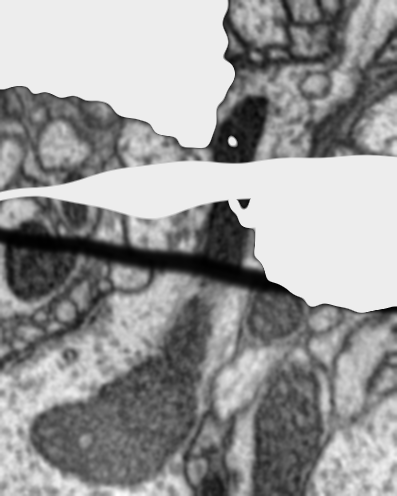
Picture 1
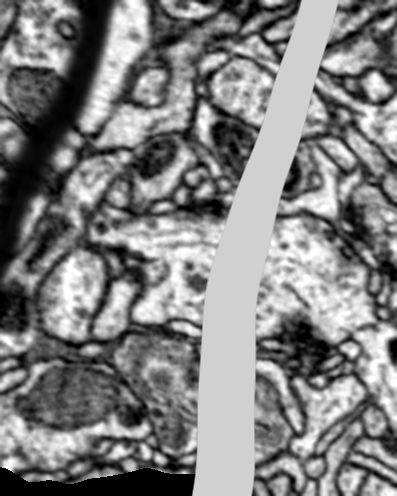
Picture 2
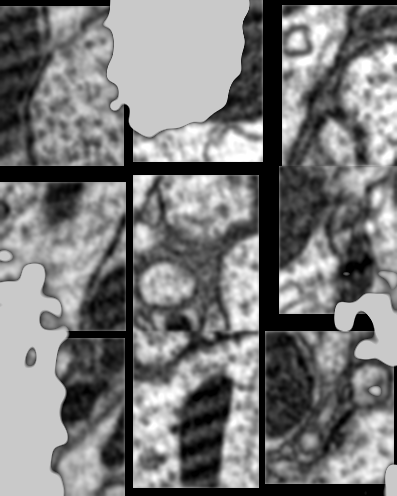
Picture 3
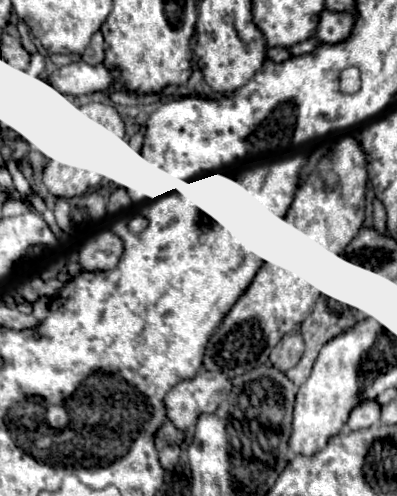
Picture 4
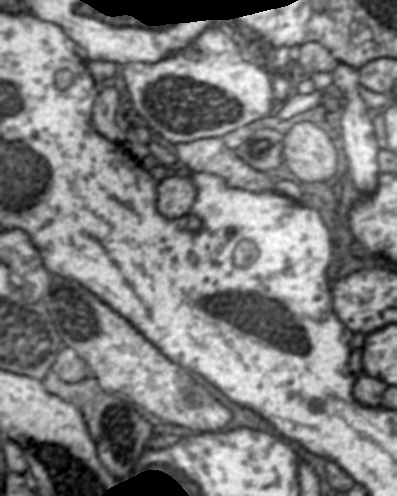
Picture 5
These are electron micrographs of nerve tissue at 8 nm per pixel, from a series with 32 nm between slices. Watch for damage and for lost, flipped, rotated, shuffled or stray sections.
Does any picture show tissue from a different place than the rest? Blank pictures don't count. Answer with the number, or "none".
2

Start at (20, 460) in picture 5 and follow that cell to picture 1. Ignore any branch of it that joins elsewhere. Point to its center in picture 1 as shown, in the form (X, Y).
(386, 379)

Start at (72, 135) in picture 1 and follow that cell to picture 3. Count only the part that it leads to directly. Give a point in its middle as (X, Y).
(164, 284)

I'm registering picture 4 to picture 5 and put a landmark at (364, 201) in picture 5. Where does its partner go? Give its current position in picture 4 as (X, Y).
(134, 74)

